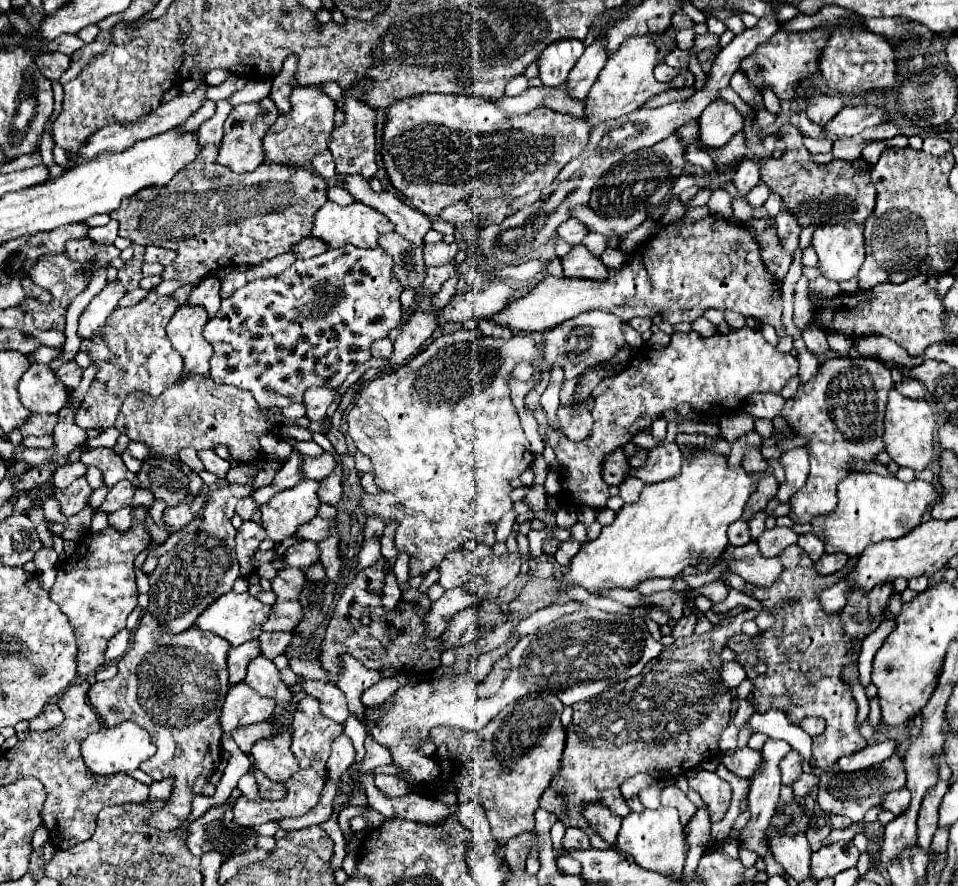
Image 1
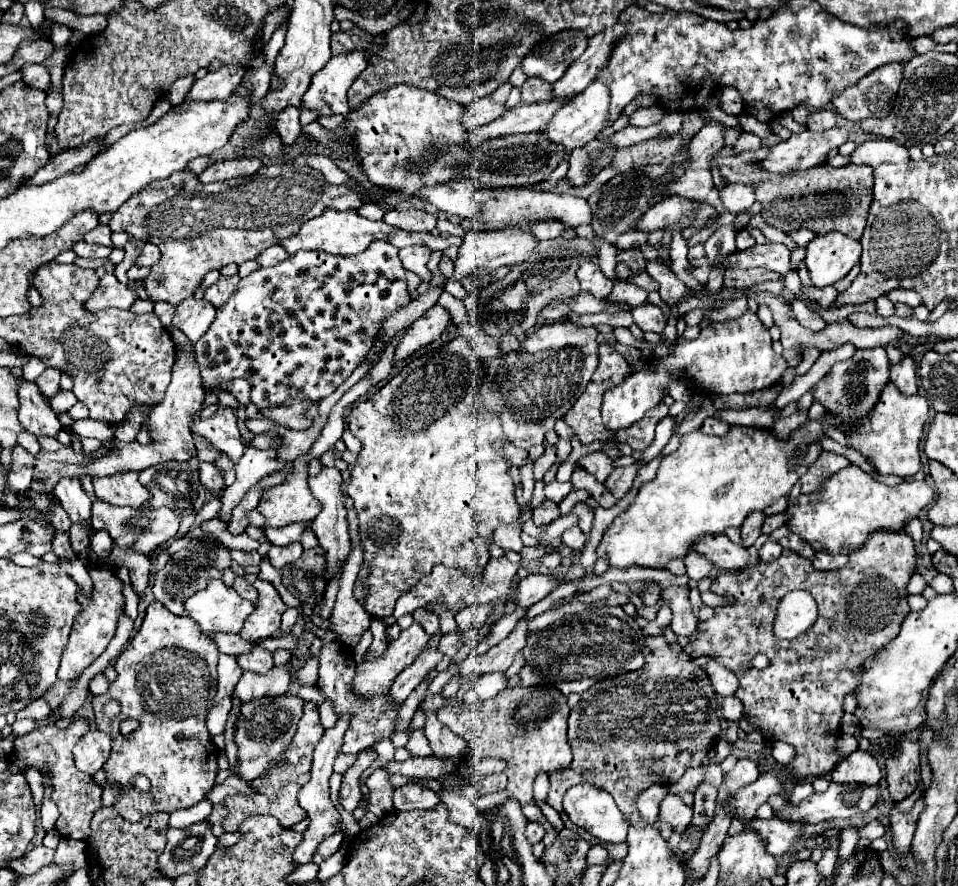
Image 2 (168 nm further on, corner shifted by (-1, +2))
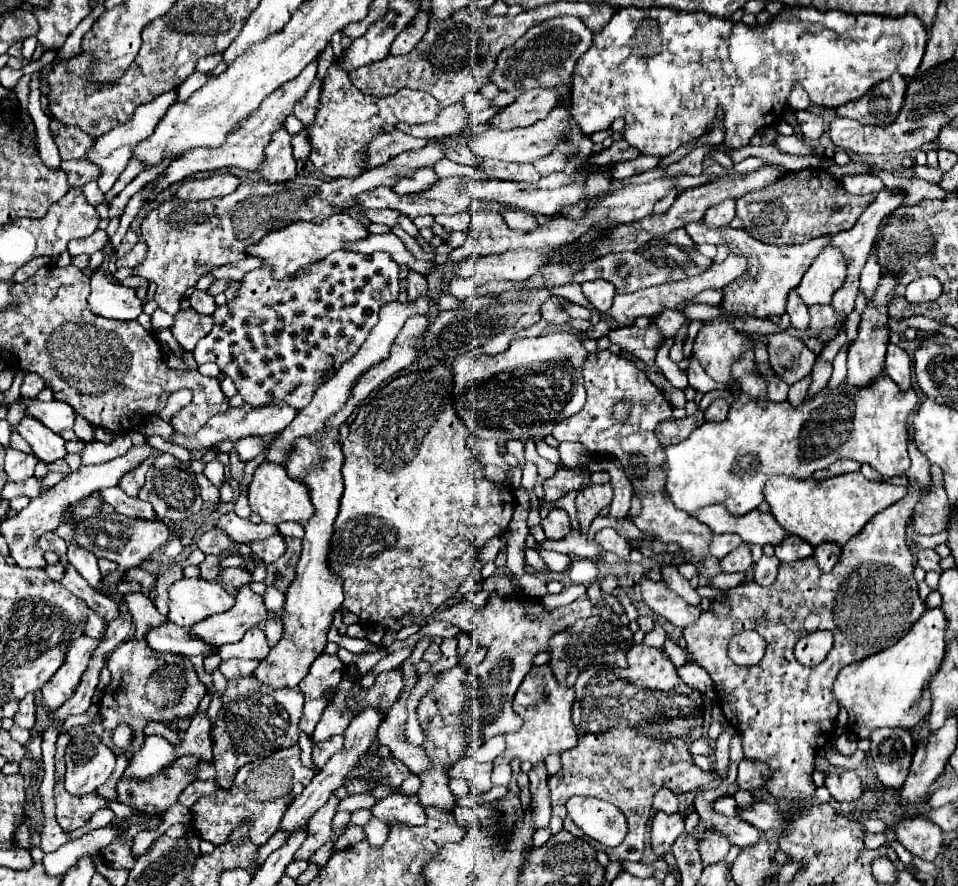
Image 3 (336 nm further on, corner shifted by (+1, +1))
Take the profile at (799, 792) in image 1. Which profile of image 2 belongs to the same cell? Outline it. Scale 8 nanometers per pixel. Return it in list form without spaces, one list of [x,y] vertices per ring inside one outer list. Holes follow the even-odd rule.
[[[778,741],[772,744],[772,756],[777,764],[786,765],[793,761],[795,751],[787,743]]]

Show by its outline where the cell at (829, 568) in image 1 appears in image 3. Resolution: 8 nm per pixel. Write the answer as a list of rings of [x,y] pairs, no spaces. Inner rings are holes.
[[[823,543],[819,547],[815,547],[813,557],[817,559],[817,565],[821,571],[831,571],[835,567],[835,563],[841,557],[841,547],[837,543]]]

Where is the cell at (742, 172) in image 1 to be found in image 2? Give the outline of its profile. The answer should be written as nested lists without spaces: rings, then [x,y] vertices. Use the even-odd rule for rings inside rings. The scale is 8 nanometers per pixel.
[[[729,182],[729,184],[721,190],[721,200],[723,200],[723,206],[725,206],[729,212],[741,212],[741,210],[749,208],[749,206],[755,202],[753,184]]]

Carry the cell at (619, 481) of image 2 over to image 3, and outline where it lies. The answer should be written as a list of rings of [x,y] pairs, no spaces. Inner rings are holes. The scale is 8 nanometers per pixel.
[[[593,485],[585,487],[577,495],[577,519],[581,523],[581,533],[589,531],[591,521],[599,515],[603,507],[607,507],[613,499],[613,487],[611,485]]]

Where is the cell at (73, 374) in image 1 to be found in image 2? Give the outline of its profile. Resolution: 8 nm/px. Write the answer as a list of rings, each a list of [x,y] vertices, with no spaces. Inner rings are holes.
[[[47,368],[35,382],[39,386],[39,390],[47,396],[53,398],[59,392],[59,380],[61,380],[61,370],[57,368]]]

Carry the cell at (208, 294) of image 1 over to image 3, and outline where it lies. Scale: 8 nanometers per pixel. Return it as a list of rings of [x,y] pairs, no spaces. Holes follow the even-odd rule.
[[[181,309],[175,315],[175,325],[171,331],[185,351],[193,351],[197,341],[203,339],[211,331],[211,327],[213,327],[211,315],[199,315],[193,309]]]

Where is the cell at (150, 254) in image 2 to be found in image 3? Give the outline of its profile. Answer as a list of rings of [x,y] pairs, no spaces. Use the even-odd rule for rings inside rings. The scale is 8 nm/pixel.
[[[139,241],[131,251],[127,251],[121,259],[117,259],[117,267],[137,267],[147,253],[147,245],[143,241]]]

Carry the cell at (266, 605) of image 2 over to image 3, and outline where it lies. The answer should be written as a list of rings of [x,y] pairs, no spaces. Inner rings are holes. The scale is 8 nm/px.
[[[243,585],[231,611],[211,615],[211,619],[195,623],[195,627],[189,629],[189,635],[201,639],[207,645],[221,647],[225,643],[237,643],[239,639],[243,639],[247,629],[261,625],[269,617],[271,613],[265,609],[263,597],[253,593],[247,585]]]

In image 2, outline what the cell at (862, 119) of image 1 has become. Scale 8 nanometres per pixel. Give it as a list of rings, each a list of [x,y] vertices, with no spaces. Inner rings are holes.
[[[833,126],[825,132],[803,130],[791,134],[789,140],[783,140],[771,148],[771,154],[761,162],[765,170],[773,174],[787,174],[791,170],[805,170],[825,162],[827,152],[845,144],[849,140],[849,130],[843,126]]]

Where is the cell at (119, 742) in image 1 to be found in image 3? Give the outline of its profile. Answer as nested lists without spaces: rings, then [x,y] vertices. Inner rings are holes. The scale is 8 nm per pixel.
[[[85,729],[71,735],[65,765],[65,789],[71,795],[89,795],[103,785],[115,769],[115,755],[93,731]]]

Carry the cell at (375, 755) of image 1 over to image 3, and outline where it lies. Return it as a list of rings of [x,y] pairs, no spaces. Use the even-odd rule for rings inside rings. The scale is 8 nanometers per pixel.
[[[331,795],[331,799],[319,811],[315,811],[315,815],[311,815],[311,819],[307,821],[307,839],[303,841],[303,847],[299,847],[299,855],[295,855],[295,859],[307,861],[329,839],[331,821],[337,813],[337,803],[339,799]]]

